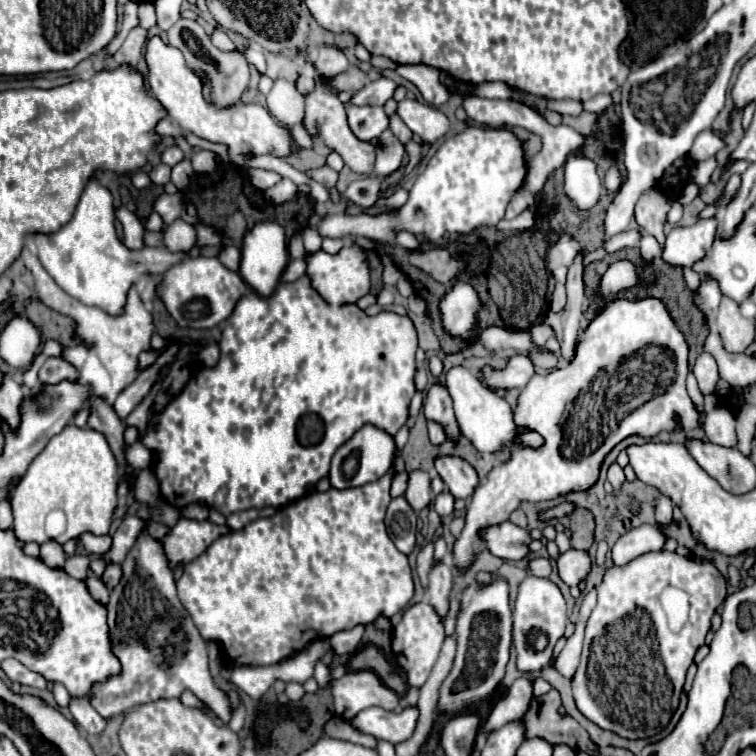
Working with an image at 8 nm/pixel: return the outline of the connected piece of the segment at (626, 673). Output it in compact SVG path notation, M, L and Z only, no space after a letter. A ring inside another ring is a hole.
M648 552L638 556L636 560L632 560L630 564L622 566L622 568L608 568L604 574L602 584L598 586L598 604L592 610L588 622L586 622L586 636L584 636L584 650L582 650L582 658L580 658L580 666L572 678L572 692L574 692L574 700L578 710L590 718L594 724L598 724L604 730L610 730L622 738L628 740L640 740L640 738L650 738L652 736L652 722L670 722L672 714L676 712L678 704L680 704L680 694L684 688L684 680L686 680L686 672L690 668L690 664L694 662L694 654L696 650L704 644L706 634L712 628L712 616L716 612L716 608L724 602L726 598L726 578L718 572L718 568L714 564L708 562L696 562L690 560L686 556L680 556L676 552Z

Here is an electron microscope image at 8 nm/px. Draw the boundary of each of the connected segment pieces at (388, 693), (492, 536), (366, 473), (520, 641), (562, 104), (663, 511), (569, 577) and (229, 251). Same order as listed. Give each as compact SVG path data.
M360 670L348 672L332 686L336 714L344 720L352 720L360 710L370 706L396 708L398 696L390 690L374 672Z
M502 522L486 530L486 548L490 550L490 554L502 560L524 558L528 554L528 542L530 542L528 530L512 522Z
M362 426L362 430L358 430L348 442L344 442L336 450L332 458L332 468L328 474L330 484L334 488L352 488L352 486L364 486L364 484L376 482L392 468L396 452L398 448L396 448L394 436L386 434L384 430L378 430L376 426Z
M526 576L518 588L512 618L514 618L512 638L514 638L514 648L516 648L516 666L520 672L538 672L550 662L554 646L564 636L564 628L568 622L566 600L560 588L548 578Z
M548 100L548 108L558 114L578 116L582 112L582 102L578 102L578 100Z
M664 494L656 498L654 502L654 510L656 510L656 520L660 526L666 526L672 522L672 512L674 512L674 502L670 502L670 498L666 498Z
M570 548L568 552L562 552L562 554L556 558L556 566L558 566L558 576L562 578L564 584L568 584L568 586L578 586L578 582L588 576L590 556L588 556L588 552L572 550L572 548Z
M224 246L224 248L220 250L218 258L220 258L220 262L222 262L226 268L230 268L230 270L238 270L242 254L240 254L240 248L238 248L238 246Z

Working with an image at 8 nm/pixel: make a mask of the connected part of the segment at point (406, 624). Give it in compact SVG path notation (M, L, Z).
M418 602L418 604L410 606L404 612L400 624L394 626L394 630L392 630L392 652L396 656L396 662L404 668L406 680L410 686L420 688L428 680L432 666L438 660L444 638L446 638L444 622L442 622L442 618L438 618L438 612L434 610L434 606L430 606L426 602Z

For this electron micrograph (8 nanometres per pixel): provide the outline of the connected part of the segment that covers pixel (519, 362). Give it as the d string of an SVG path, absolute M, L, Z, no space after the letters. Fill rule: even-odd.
M518 354L518 356L510 358L510 362L506 364L506 368L502 372L494 372L490 368L484 368L478 376L488 386L504 390L504 388L514 388L514 386L516 388L524 388L534 374L536 372L534 372L532 360L528 356Z

